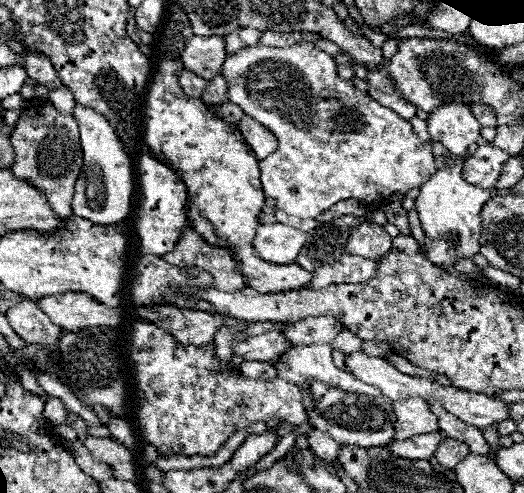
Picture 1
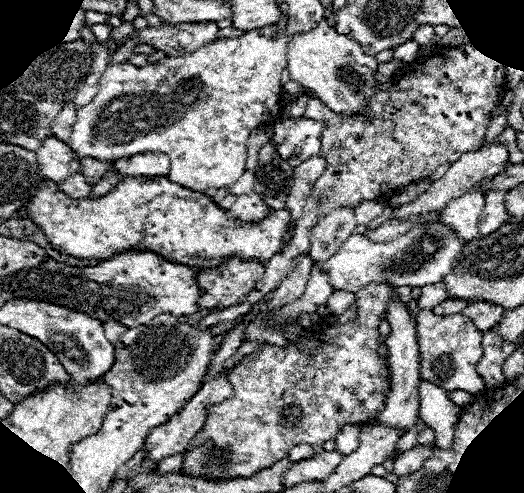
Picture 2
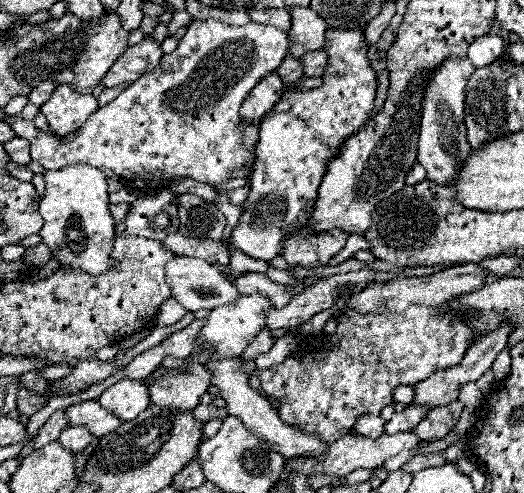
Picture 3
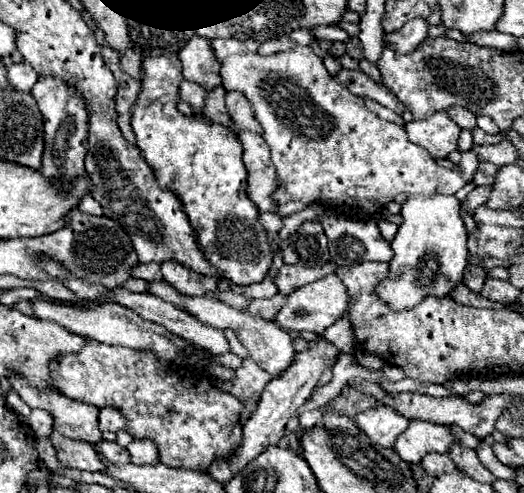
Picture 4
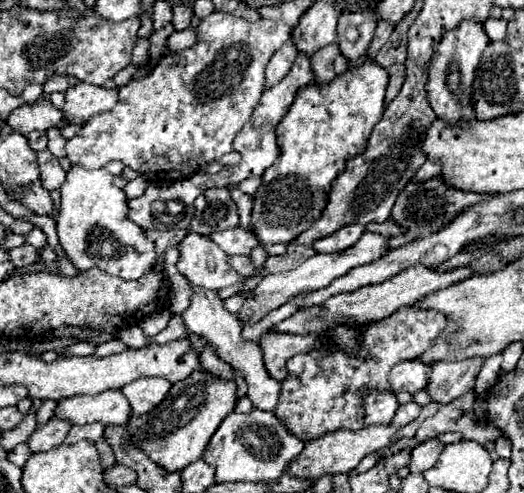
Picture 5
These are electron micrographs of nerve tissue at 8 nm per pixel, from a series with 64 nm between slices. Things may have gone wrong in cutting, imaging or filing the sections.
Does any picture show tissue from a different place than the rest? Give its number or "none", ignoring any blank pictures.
none

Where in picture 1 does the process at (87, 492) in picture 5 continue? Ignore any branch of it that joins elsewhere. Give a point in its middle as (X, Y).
(489, 492)

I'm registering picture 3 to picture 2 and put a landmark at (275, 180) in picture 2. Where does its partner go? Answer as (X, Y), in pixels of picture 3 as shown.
(199, 220)

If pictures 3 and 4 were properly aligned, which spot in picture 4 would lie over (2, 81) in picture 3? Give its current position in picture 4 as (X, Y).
(502, 102)

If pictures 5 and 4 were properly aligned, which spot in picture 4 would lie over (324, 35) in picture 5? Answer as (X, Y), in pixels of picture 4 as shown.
(195, 75)

